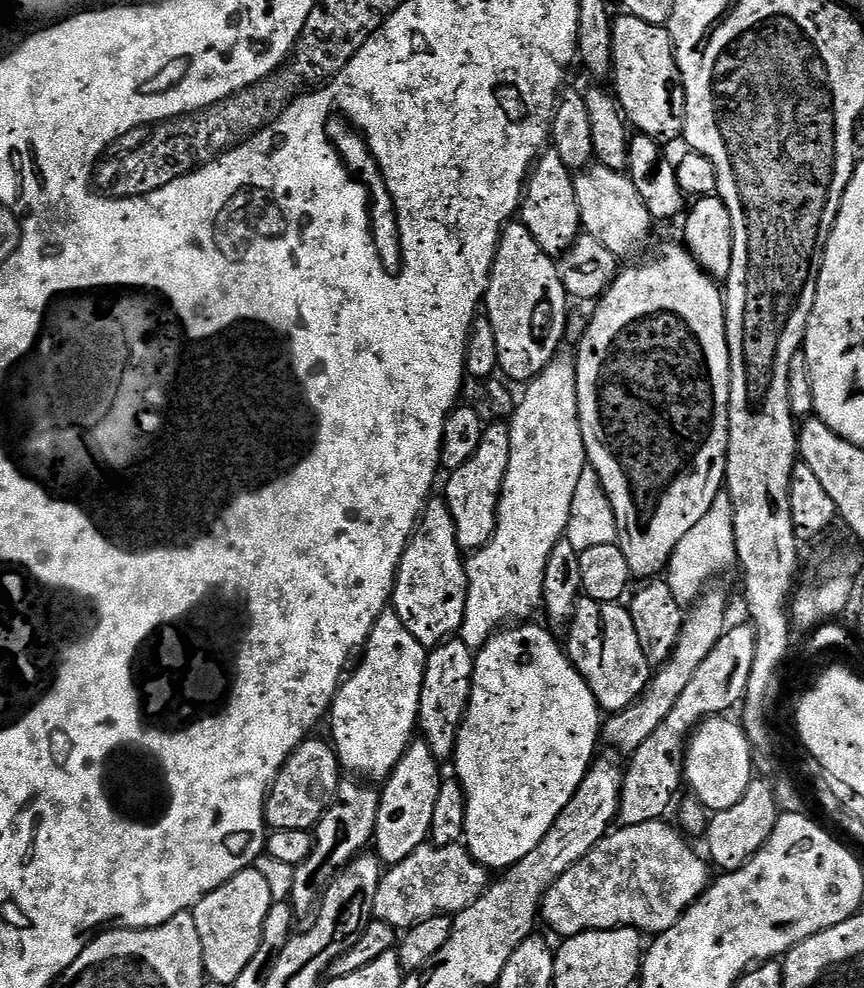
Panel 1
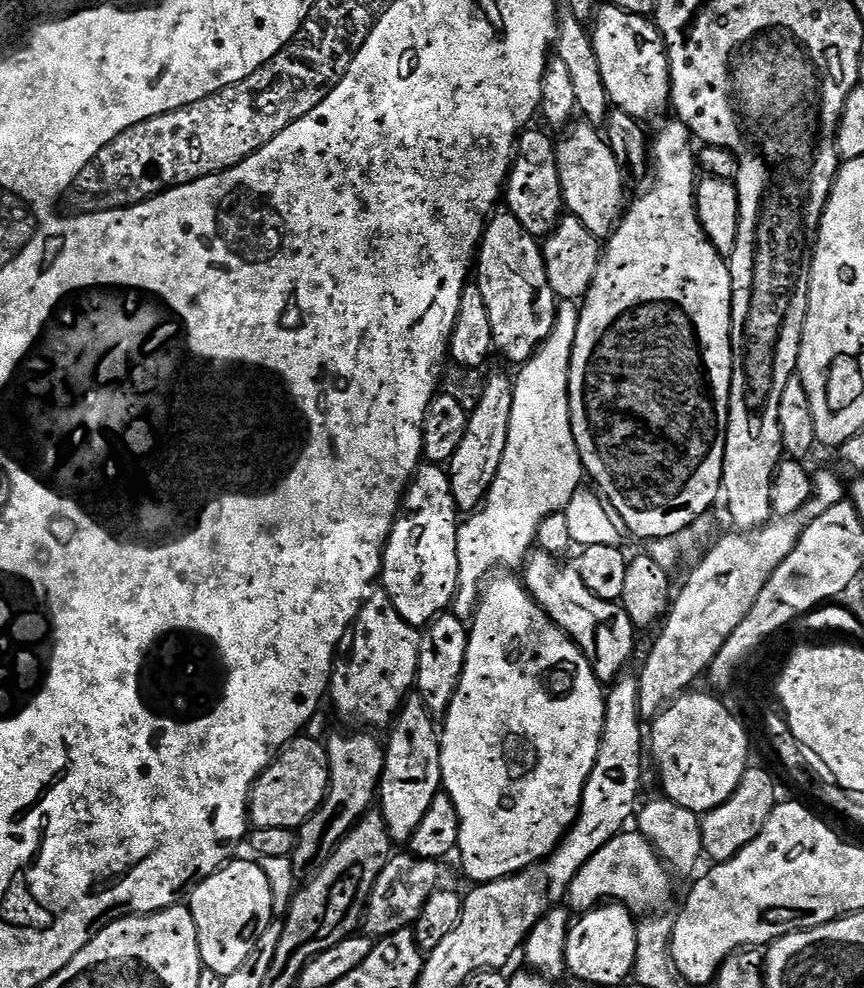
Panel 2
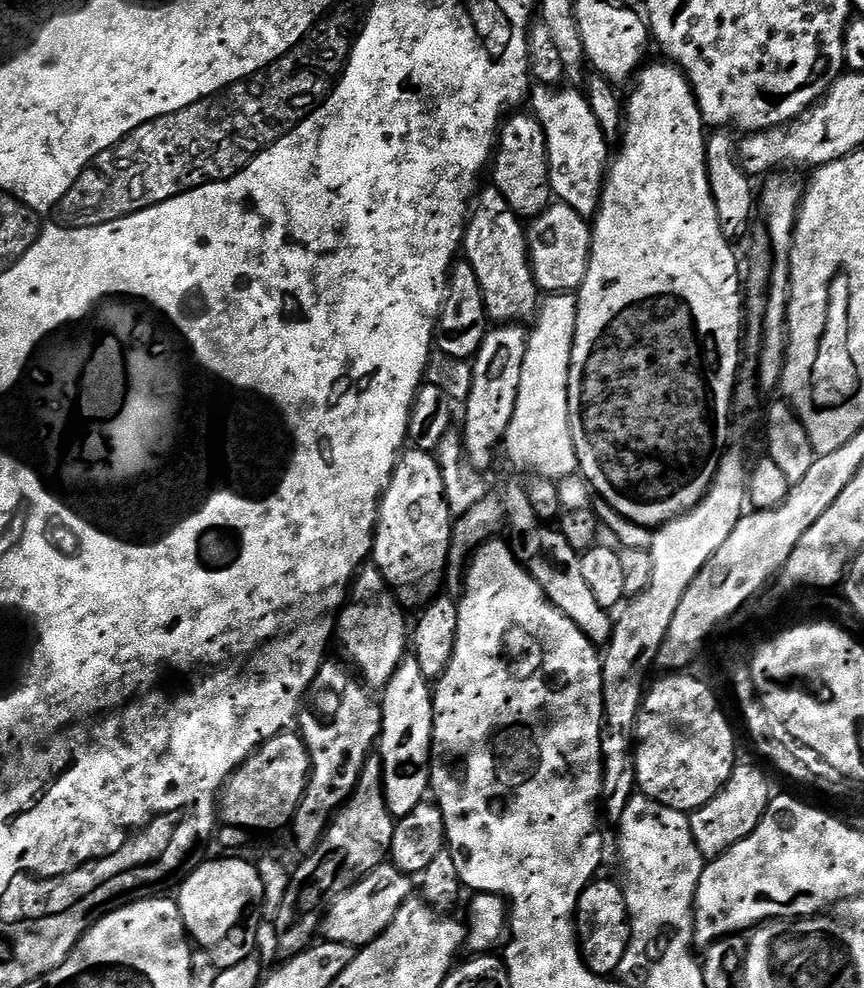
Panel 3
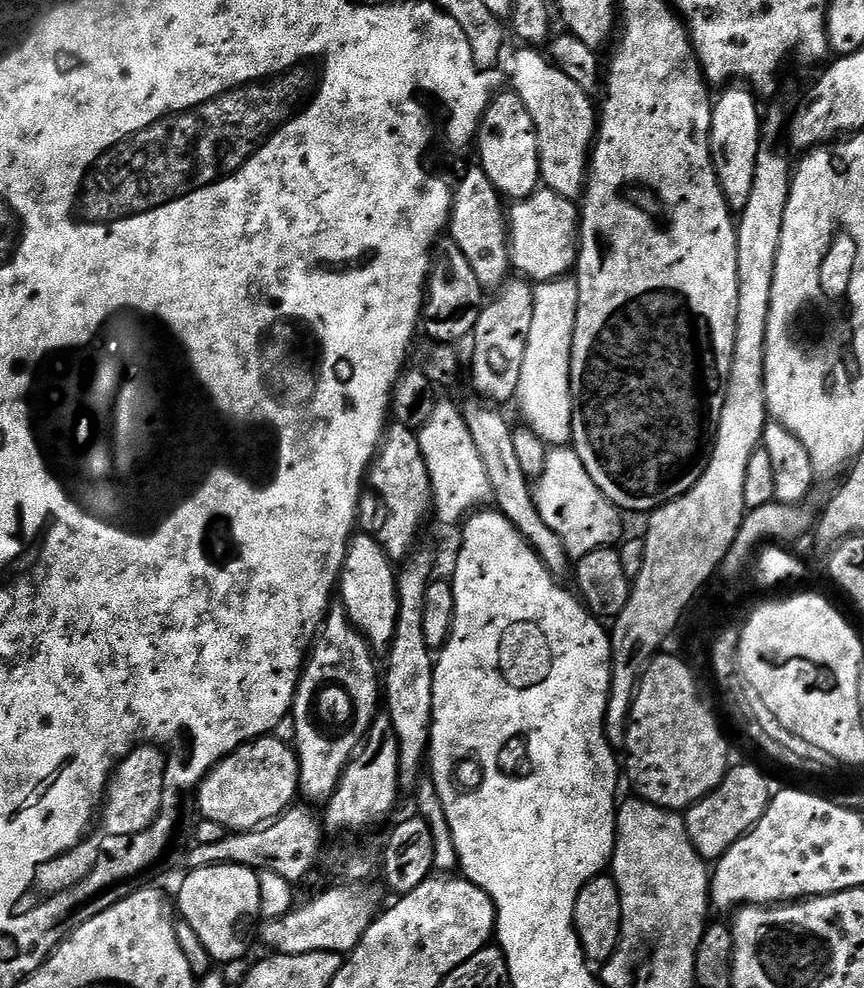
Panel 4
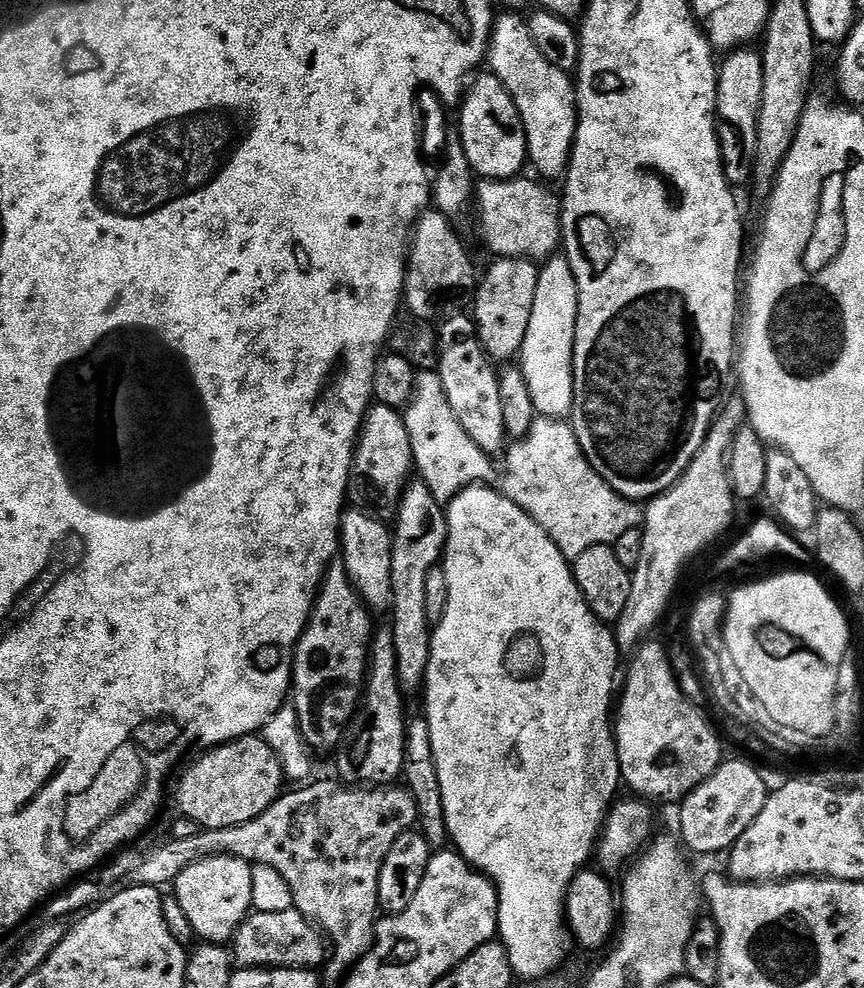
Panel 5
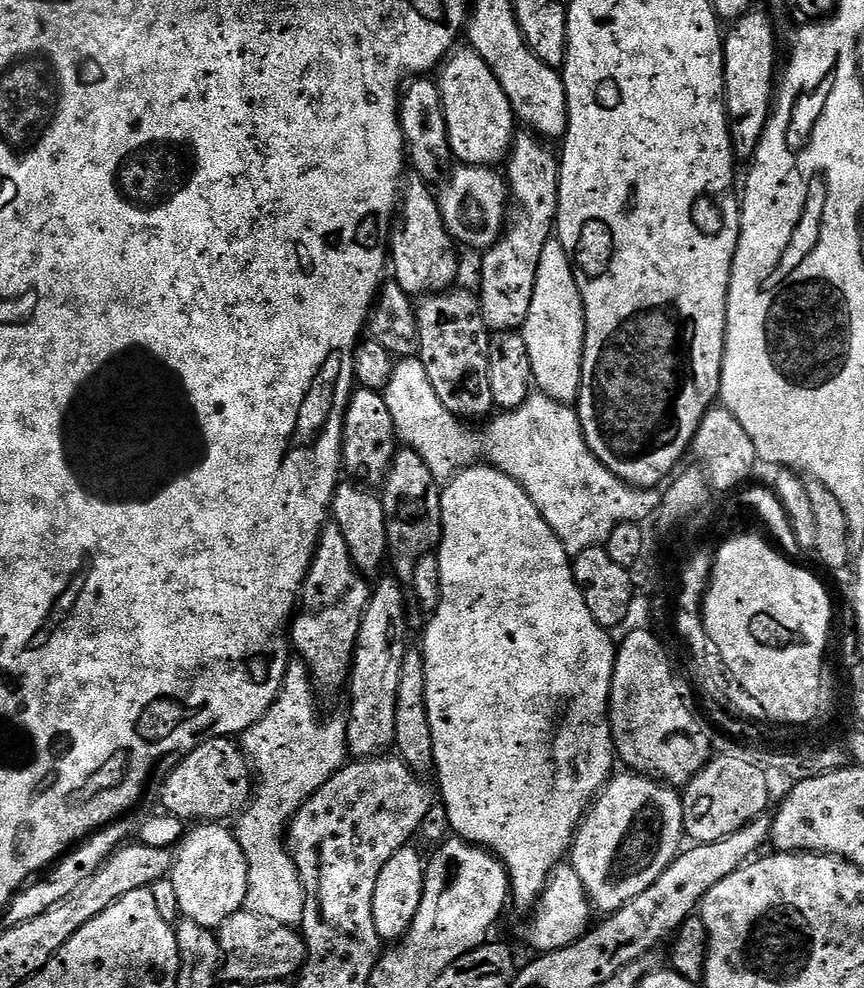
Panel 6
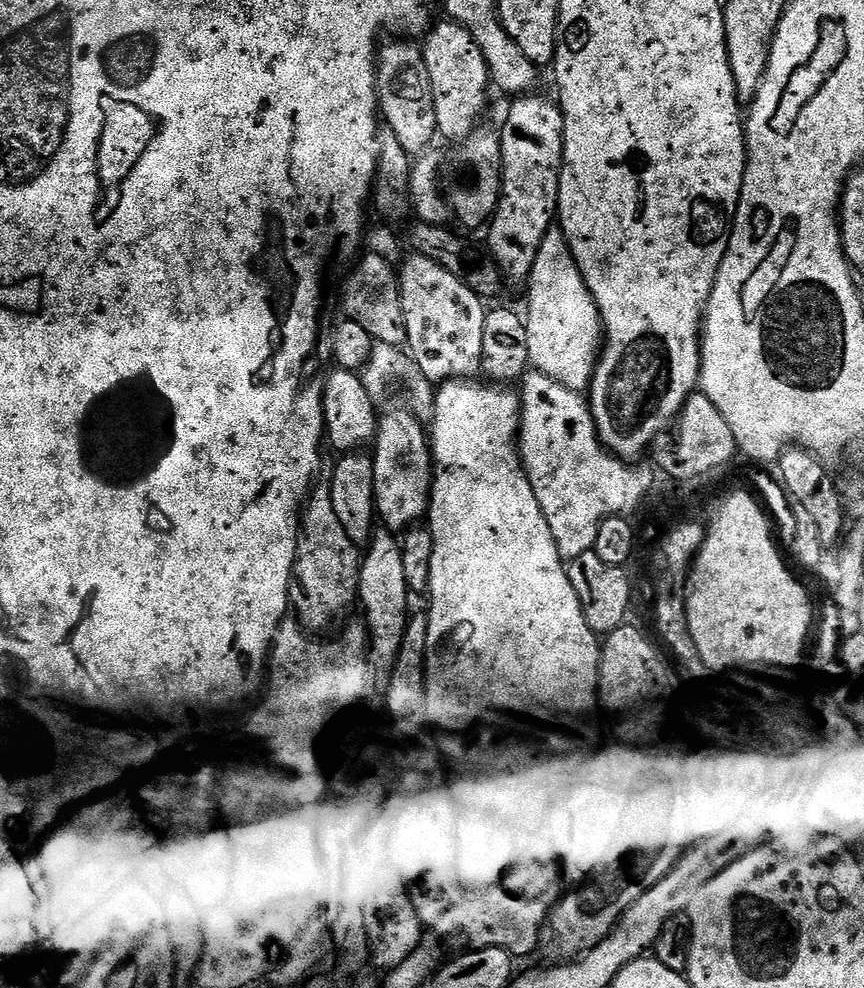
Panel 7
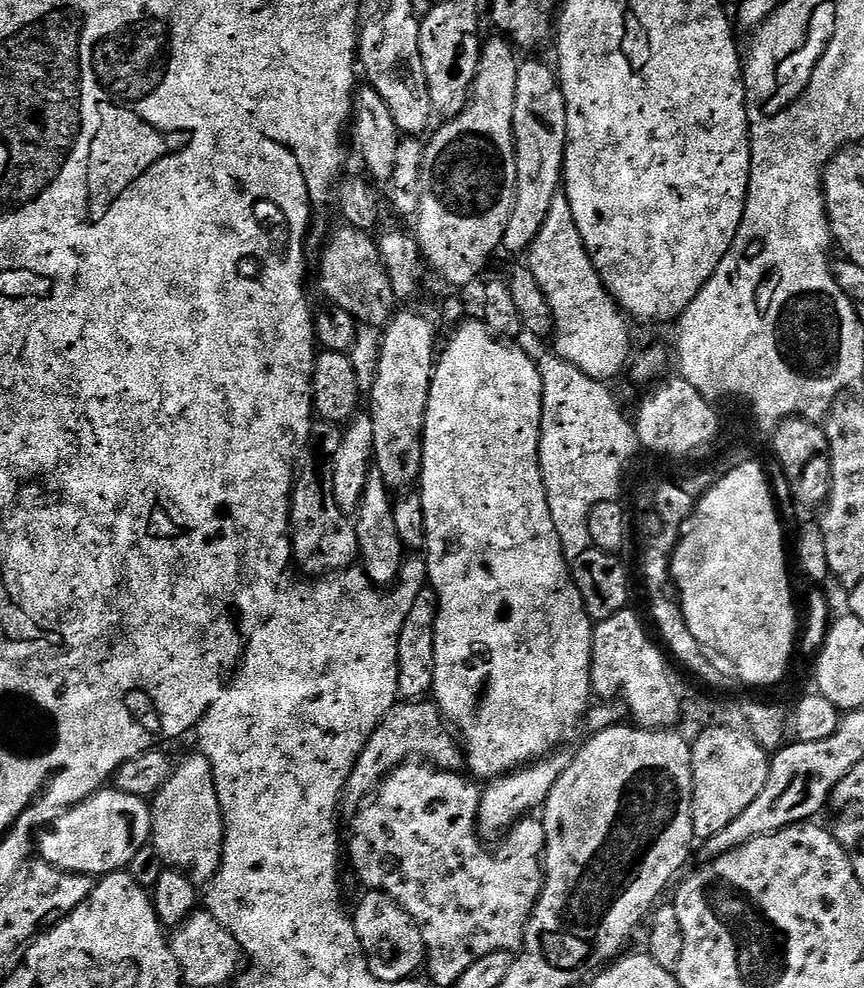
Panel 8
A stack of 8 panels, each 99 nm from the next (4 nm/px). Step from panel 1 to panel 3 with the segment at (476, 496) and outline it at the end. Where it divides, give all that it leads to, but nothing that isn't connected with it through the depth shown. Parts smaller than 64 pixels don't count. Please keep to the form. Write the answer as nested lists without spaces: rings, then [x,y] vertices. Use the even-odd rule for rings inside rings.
[[[515,323],[493,327],[486,334],[482,346],[476,351],[472,365],[472,385],[467,400],[463,401],[464,430],[463,455],[473,468],[486,470],[501,447],[514,406],[518,402],[518,386],[522,382],[522,362],[526,358],[529,333]]]

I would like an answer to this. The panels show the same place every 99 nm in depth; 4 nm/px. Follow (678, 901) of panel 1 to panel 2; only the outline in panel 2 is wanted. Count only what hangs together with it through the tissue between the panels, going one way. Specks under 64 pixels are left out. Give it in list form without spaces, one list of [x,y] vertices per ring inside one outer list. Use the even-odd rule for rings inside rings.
[[[625,830],[616,835],[614,839],[602,846],[590,861],[586,862],[575,875],[566,897],[567,903],[582,914],[591,908],[597,907],[601,902],[612,902],[624,905],[631,910],[636,916],[652,916],[664,910],[664,906],[672,898],[672,878],[671,871],[665,864],[665,861],[660,859],[660,855],[648,839],[645,838],[638,830]]]

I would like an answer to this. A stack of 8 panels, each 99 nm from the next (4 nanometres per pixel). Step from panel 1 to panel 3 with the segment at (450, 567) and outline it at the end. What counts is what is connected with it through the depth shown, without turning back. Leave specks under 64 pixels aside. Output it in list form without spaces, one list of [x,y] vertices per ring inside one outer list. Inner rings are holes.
[[[415,446],[401,452],[380,498],[370,560],[405,609],[423,609],[425,604],[441,595],[446,584],[453,523],[437,457]]]

